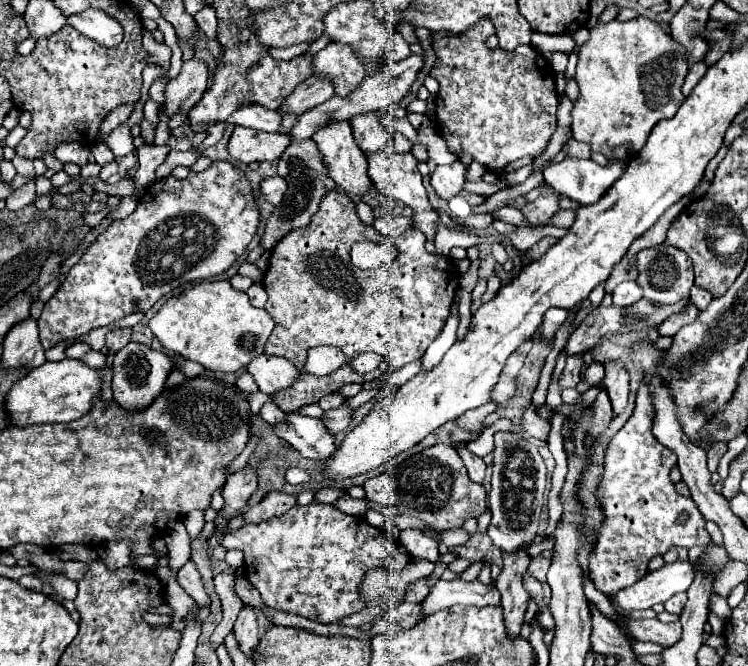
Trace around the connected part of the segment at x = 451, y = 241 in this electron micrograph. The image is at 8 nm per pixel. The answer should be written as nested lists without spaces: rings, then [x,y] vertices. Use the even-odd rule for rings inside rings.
[[[441,223],[441,229],[437,231],[437,255],[441,255],[447,263],[451,261],[451,249],[453,247],[463,247],[463,249],[469,249],[477,243],[483,243],[483,237],[477,237],[477,235],[471,235],[471,233],[461,233],[461,231],[453,231],[453,229],[447,229],[443,223]]]

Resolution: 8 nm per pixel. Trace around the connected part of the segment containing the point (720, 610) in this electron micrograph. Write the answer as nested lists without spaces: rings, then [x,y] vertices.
[[[711,593],[711,605],[709,609],[723,621],[729,619],[729,613],[731,613],[731,607],[727,605],[727,599],[721,599],[717,593]]]

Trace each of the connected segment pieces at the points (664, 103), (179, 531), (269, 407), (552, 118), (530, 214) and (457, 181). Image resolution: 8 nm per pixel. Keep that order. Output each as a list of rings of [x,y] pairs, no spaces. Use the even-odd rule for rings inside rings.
[[[635,17],[625,23],[617,19],[609,23],[597,23],[593,29],[589,29],[589,33],[591,39],[579,49],[575,73],[581,93],[571,111],[573,137],[587,143],[591,151],[603,153],[609,161],[631,161],[645,145],[651,129],[659,121],[673,117],[685,101],[685,95],[681,93],[681,85],[687,75],[685,49],[681,49],[681,45],[667,37],[667,33],[647,17]]]
[[[182,521],[167,524],[168,533],[163,537],[168,549],[169,565],[181,569],[191,557],[191,540]]]
[[[267,403],[267,405],[263,405],[261,407],[261,417],[269,423],[269,425],[279,425],[279,423],[285,423],[285,419],[287,419],[287,413],[285,411],[281,411],[275,403]]]
[[[479,21],[473,29],[469,29],[469,33],[465,33],[465,37],[441,37],[433,43],[437,59],[431,75],[439,81],[435,115],[451,153],[467,153],[491,173],[503,173],[505,167],[519,157],[539,155],[547,147],[557,129],[559,95],[555,91],[555,71],[539,49],[533,45],[519,45],[513,51],[487,49],[487,33],[483,25],[489,25],[489,21]]]
[[[543,193],[539,199],[535,199],[533,203],[527,203],[523,209],[523,215],[527,217],[527,221],[533,227],[545,225],[553,213],[559,211],[559,203],[557,203],[557,195],[553,193]]]
[[[461,163],[453,165],[437,165],[431,175],[431,185],[441,199],[455,197],[465,183],[465,167]]]

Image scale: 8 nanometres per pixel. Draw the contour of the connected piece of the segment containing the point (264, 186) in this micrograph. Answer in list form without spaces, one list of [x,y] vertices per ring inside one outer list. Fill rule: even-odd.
[[[277,175],[261,181],[261,187],[259,187],[261,195],[263,195],[271,205],[279,205],[279,203],[281,203],[285,189],[287,189],[285,179],[281,179],[281,177],[277,177]]]

